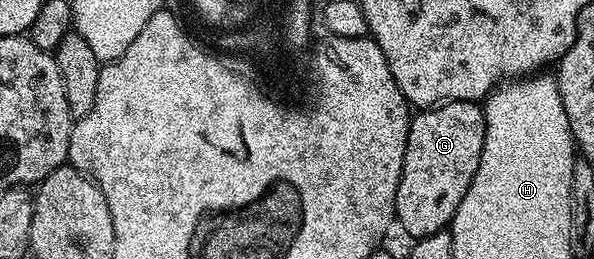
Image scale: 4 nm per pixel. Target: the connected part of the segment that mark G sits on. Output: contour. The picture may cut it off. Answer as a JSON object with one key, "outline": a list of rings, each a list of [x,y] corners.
{"outline":[[[446,101],[443,105],[417,112],[409,120],[406,155],[396,192],[395,220],[412,236],[412,239],[429,237],[435,233],[441,233],[451,226],[454,215],[458,211],[458,203],[462,203],[462,199],[474,179],[474,171],[478,171],[483,146],[484,110],[477,102]]]}

